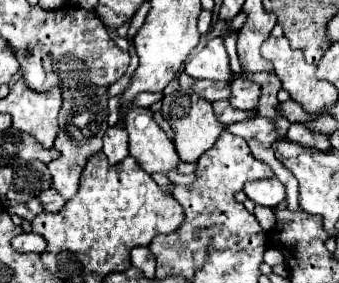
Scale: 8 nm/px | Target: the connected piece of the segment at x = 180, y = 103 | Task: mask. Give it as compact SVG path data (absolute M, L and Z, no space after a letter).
M186 73L180 75L178 83L180 83L178 91L166 95L164 101L162 101L162 117L176 131L174 145L176 145L176 151L178 151L180 159L194 163L194 161L200 159L200 155L204 151L208 151L216 143L218 135L224 131L224 125L218 123L218 119L214 115L214 109L212 109L212 103L194 95L194 91L190 91L190 83L194 83L194 79L190 79L190 75L186 75Z

